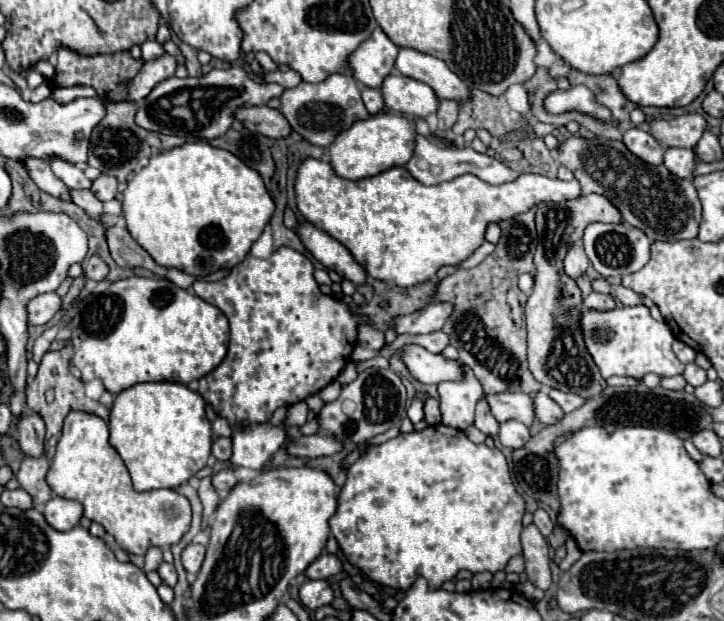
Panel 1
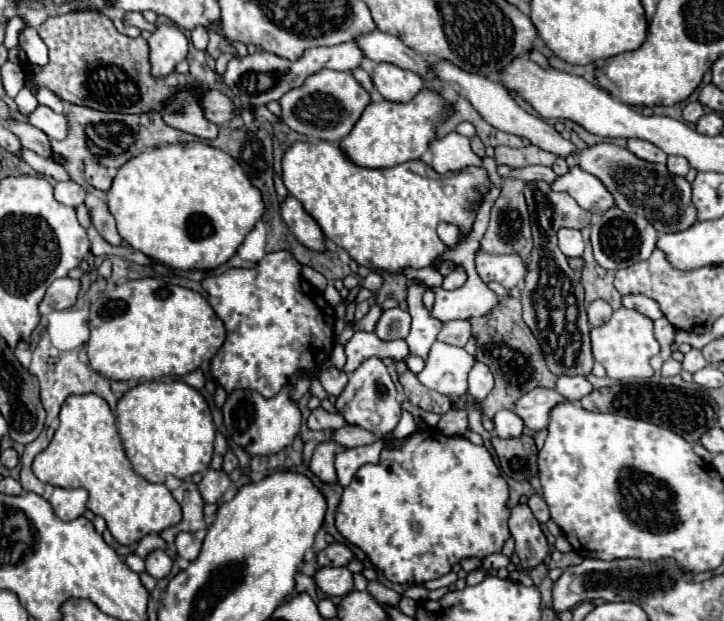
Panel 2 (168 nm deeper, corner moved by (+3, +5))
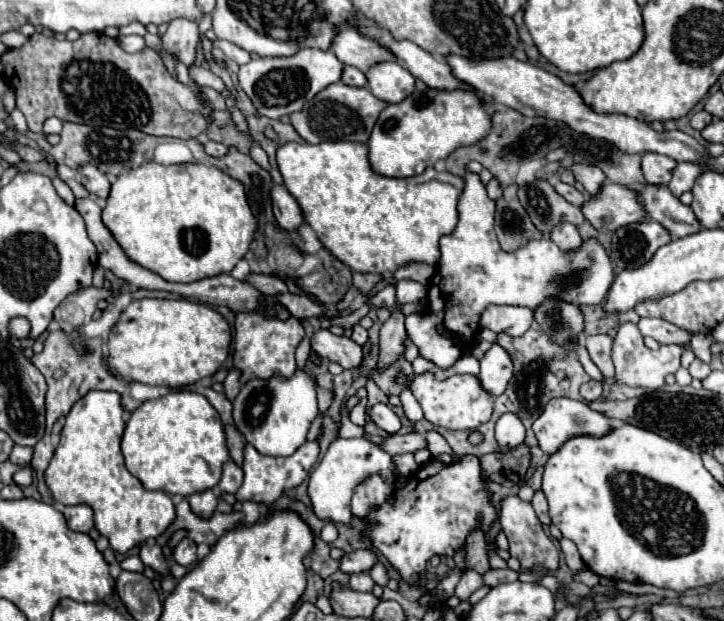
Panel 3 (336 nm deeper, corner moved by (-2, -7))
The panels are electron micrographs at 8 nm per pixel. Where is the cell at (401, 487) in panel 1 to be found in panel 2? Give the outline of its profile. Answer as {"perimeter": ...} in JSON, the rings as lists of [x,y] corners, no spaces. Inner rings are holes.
{"perimeter":[[[427,428],[409,436],[399,450],[383,448],[379,464],[359,468],[353,482],[343,490],[335,526],[351,544],[357,544],[369,556],[387,580],[395,584],[421,584],[441,578],[463,558],[485,558],[501,552],[509,538],[507,500],[507,482],[501,478],[485,446],[475,446],[461,436],[447,438],[437,428]]]}

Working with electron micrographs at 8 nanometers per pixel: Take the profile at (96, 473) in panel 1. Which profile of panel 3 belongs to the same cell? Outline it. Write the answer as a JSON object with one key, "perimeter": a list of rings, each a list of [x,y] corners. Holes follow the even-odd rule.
{"perimeter":[[[94,390],[80,398],[62,428],[60,444],[46,468],[44,482],[60,504],[88,504],[94,510],[94,524],[110,540],[112,550],[126,554],[134,546],[148,542],[168,530],[176,520],[176,508],[168,494],[152,492],[132,476],[120,452],[124,432],[120,396],[116,392]]]}

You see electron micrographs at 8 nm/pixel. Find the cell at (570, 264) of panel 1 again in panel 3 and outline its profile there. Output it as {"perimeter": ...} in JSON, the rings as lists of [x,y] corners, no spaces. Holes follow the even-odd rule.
{"perimeter":[[[562,222],[562,224],[558,224],[554,230],[552,230],[552,242],[560,248],[560,250],[564,250],[564,252],[572,252],[572,250],[576,250],[576,248],[580,248],[580,244],[582,244],[582,238],[580,238],[580,234],[578,234],[578,228],[574,226],[574,224],[570,224],[570,222]]]}

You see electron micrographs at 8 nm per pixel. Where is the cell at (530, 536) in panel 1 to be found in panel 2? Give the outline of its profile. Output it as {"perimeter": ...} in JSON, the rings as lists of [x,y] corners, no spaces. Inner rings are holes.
{"perimeter":[[[517,504],[511,508],[509,530],[515,540],[515,552],[523,570],[531,570],[545,560],[549,554],[547,538],[527,504]]]}

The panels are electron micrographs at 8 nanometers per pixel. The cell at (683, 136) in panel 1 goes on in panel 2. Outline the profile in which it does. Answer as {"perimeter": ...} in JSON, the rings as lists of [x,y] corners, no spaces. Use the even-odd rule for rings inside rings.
{"perimeter":[[[689,102],[689,104],[683,108],[683,120],[689,122],[689,124],[695,124],[703,114],[705,114],[705,108],[703,108],[699,102]]]}

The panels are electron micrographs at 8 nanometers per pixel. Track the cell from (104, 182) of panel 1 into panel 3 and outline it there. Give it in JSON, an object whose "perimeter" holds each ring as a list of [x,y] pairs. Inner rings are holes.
{"perimeter":[[[92,164],[82,166],[82,174],[84,174],[82,184],[90,194],[94,194],[98,198],[106,198],[110,194],[110,182],[96,166],[92,166]]]}

